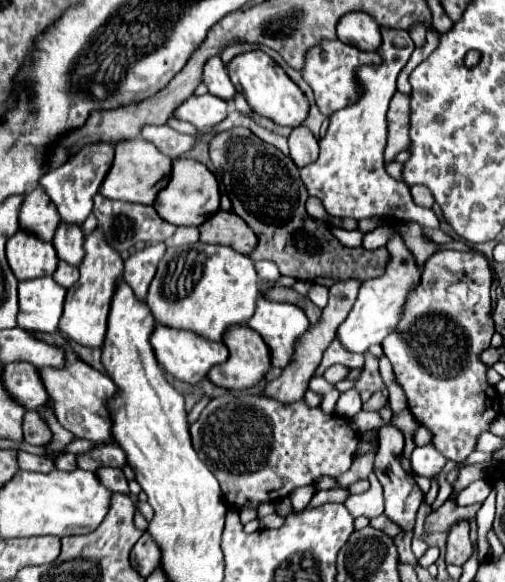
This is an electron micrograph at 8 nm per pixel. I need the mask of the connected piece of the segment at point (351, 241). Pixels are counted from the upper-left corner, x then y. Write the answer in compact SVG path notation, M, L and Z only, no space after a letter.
M330 226L331 233L345 245L345 247L361 247L363 245L363 231L355 229L355 231L347 231L343 227Z

